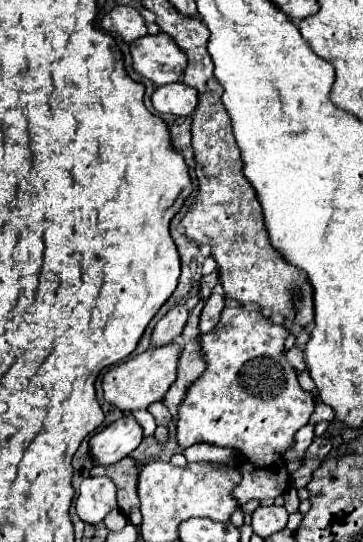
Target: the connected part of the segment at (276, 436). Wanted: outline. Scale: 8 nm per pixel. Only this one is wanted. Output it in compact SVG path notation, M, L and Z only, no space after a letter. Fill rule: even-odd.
M226 307L222 311L220 323L214 331L202 335L202 351L204 359L208 363L206 371L200 379L196 379L182 405L180 405L180 417L176 423L176 439L182 449L192 447L196 443L212 443L218 447L230 447L240 451L248 461L240 465L242 481L232 489L232 497L238 501L238 507L244 503L256 499L276 499L282 495L291 477L286 463L282 463L282 455L286 449L294 445L294 433L304 427L314 413L314 399L312 393L304 391L298 385L298 373L296 369L286 361L284 357L284 339L288 337L288 329L282 325L274 325L270 319L266 319L260 311L248 311L246 307Z

